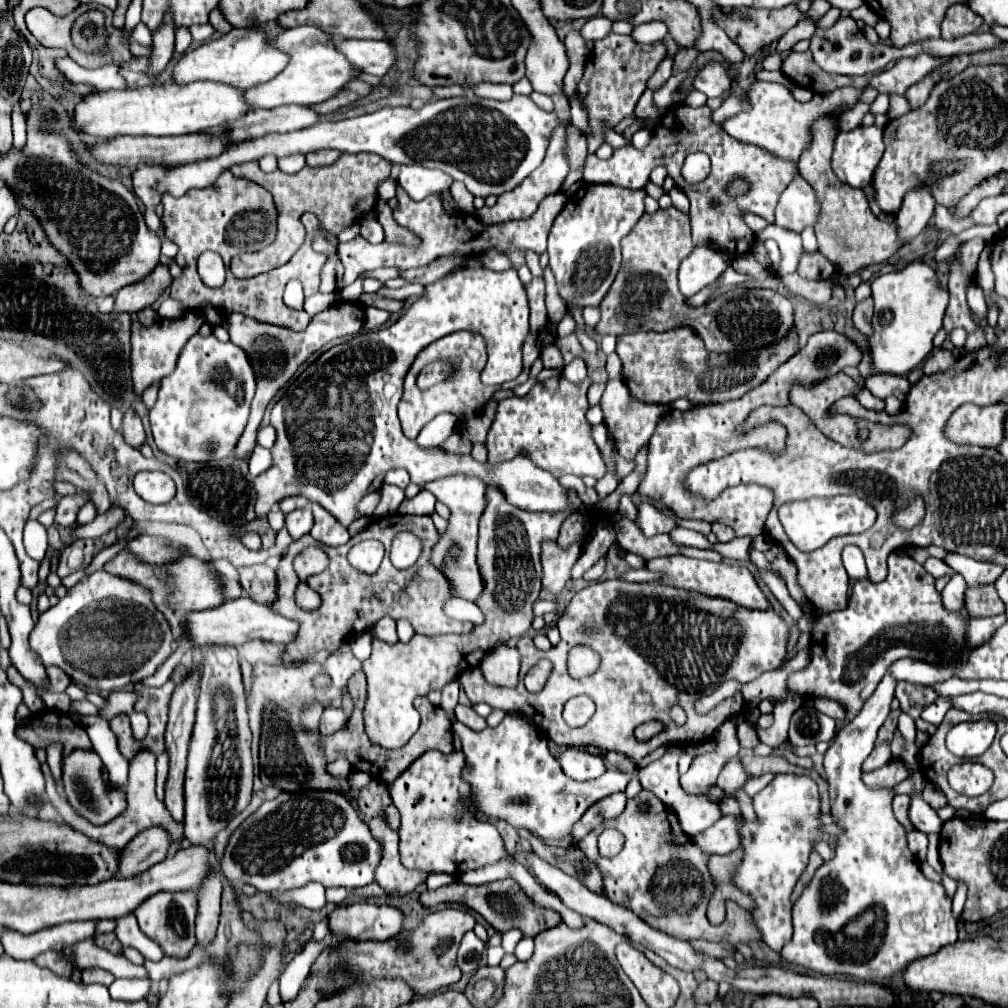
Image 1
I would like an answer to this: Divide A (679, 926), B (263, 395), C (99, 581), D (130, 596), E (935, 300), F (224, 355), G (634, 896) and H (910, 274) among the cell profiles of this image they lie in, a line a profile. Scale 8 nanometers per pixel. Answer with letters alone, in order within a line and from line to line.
A G
B
C D
E H
F

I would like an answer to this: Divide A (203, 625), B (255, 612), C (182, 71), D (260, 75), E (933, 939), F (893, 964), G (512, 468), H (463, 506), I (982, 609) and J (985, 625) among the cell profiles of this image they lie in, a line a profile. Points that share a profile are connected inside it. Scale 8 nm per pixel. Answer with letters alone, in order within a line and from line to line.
A B
C D
E F
G
H
I
J

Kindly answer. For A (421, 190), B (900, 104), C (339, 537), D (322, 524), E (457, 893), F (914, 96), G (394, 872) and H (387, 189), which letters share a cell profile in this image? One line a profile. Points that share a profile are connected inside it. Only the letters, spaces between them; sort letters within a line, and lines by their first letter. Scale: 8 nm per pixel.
A
B
C D
E
F
G
H

